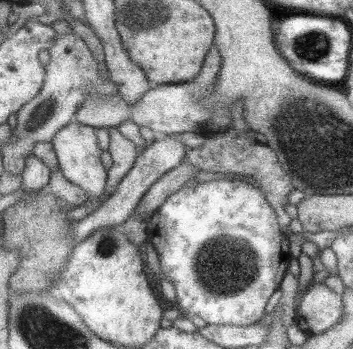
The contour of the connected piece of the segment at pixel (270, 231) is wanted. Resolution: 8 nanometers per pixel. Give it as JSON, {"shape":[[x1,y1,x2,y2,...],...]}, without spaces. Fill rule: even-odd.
{"shape":[[247,178,217,179,189,187,170,196,150,216,148,238,157,250,162,272,176,288,176,300,183,312,197,314,208,325,251,325,261,320,273,292,281,285,292,257,291,245,281,230,275,209,264,192]]}

